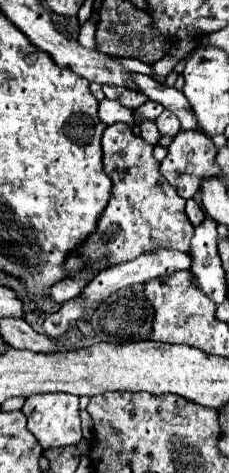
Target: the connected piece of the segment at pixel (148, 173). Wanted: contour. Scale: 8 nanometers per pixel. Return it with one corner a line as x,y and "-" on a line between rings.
125,123
109,125
103,133
103,169
113,181
111,199
97,221
97,231
93,231
77,247
77,251
67,255
63,271
69,277
79,277
99,259
105,259
107,267
113,267
157,249
189,253
195,227
185,215
185,199
181,199
177,189
171,187
159,173
159,161
153,157
153,145
133,135
131,127

